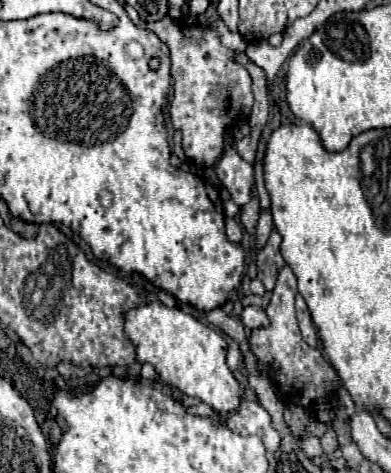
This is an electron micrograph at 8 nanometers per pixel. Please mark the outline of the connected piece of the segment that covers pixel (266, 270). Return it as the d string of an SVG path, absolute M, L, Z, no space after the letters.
M272 230L268 242L264 244L264 248L258 252L256 258L256 270L258 270L258 280L266 286L266 290L272 290L278 278L278 272L284 266L284 258L280 254L280 234L276 230Z

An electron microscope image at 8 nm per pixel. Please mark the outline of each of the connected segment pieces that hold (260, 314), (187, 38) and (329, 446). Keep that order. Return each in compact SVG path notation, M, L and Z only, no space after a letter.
M246 306L240 312L240 320L248 328L262 328L264 324L268 324L268 318L264 316L264 308L260 306Z
M170 16L158 22L148 22L148 28L170 48L174 80L170 116L174 128L182 132L184 154L192 164L210 168L222 156L224 128L236 124L240 116L246 118L252 110L254 96L250 74L234 60L234 52L220 44L214 30L204 26L180 26Z
M326 430L326 432L324 432L324 436L320 438L320 444L322 444L322 450L324 450L324 454L332 456L332 454L336 452L336 448L338 448L336 432L334 432L334 430Z

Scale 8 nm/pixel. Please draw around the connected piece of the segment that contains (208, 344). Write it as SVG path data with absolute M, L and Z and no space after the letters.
M150 302L124 314L124 336L134 344L136 360L140 364L152 364L166 384L180 388L188 396L200 398L216 412L234 412L240 406L240 386L226 366L228 346L218 330L198 322L190 314L184 314L180 308L168 308L162 302Z

